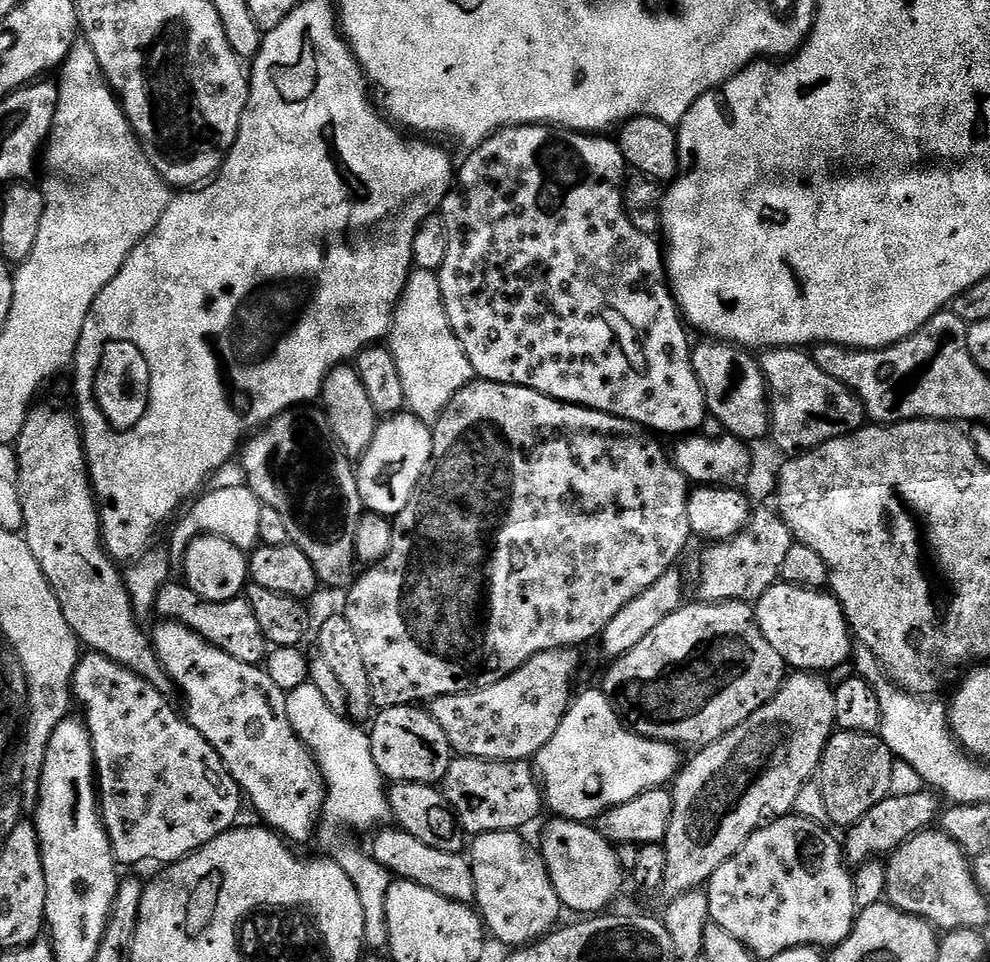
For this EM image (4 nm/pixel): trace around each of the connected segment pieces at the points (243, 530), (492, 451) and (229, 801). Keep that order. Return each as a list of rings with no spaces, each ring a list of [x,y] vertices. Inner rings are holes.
[[[233,460],[226,466],[222,466],[212,475],[208,486],[209,489],[216,491],[203,493],[187,509],[188,514],[182,520],[175,521],[175,524],[177,523],[174,528],[176,538],[170,546],[170,560],[176,570],[181,569],[184,565],[190,541],[200,535],[224,538],[245,552],[253,551],[259,543],[258,525],[263,504],[247,486],[243,465]]]
[[[477,379],[471,382],[460,392],[454,394],[454,398],[446,406],[444,412],[434,423],[432,428],[432,461],[428,467],[426,475],[420,479],[420,485],[416,487],[416,493],[410,498],[406,510],[399,512],[394,517],[392,526],[392,541],[390,542],[390,554],[384,559],[382,564],[373,564],[364,573],[355,577],[354,583],[347,589],[348,605],[342,608],[342,615],[348,619],[350,626],[354,626],[354,634],[358,637],[358,643],[362,649],[362,659],[366,662],[366,675],[370,678],[370,694],[372,695],[373,705],[377,709],[393,708],[403,704],[412,704],[413,702],[431,702],[437,700],[440,696],[453,696],[463,692],[472,692],[475,688],[485,688],[499,680],[505,680],[514,670],[518,670],[530,658],[534,658],[543,652],[554,652],[559,648],[579,649],[579,644],[588,644],[592,639],[603,637],[606,626],[610,626],[610,621],[614,619],[614,614],[622,610],[638,594],[650,590],[658,578],[662,578],[666,573],[673,571],[677,567],[676,559],[684,552],[688,540],[693,539],[690,530],[690,514],[688,513],[688,498],[690,495],[690,482],[676,469],[672,463],[671,455],[659,444],[655,435],[649,434],[638,424],[631,424],[629,420],[623,420],[617,416],[611,416],[605,412],[599,412],[593,408],[583,408],[577,404],[563,404],[561,400],[550,398],[546,394],[538,394],[538,390],[530,390],[522,386],[513,384],[495,384],[489,380]]]
[[[89,651],[81,659],[72,676],[72,694],[78,708],[84,711],[82,719],[88,725],[88,733],[92,739],[94,762],[96,763],[96,787],[100,797],[100,816],[104,820],[104,829],[108,831],[117,865],[144,864],[147,860],[157,860],[160,866],[171,866],[178,860],[186,859],[191,852],[196,852],[202,846],[206,846],[211,840],[221,836],[223,832],[229,831],[239,821],[236,819],[240,816],[240,800],[242,804],[240,787],[226,770],[226,766],[214,750],[214,746],[210,746],[210,742],[206,742],[206,738],[202,738],[202,734],[198,734],[198,730],[194,730],[194,726],[188,723],[181,713],[179,716],[172,709],[172,704],[168,701],[169,697],[165,693],[158,691],[153,684],[146,682],[129,668],[124,668],[121,664],[106,659],[102,654]]]

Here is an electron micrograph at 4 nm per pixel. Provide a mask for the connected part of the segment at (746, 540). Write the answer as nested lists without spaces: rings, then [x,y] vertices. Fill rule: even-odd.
[[[775,507],[760,508],[748,517],[748,525],[739,536],[710,546],[700,568],[700,596],[706,604],[724,604],[727,600],[755,602],[780,580],[782,562],[794,541],[792,531]]]

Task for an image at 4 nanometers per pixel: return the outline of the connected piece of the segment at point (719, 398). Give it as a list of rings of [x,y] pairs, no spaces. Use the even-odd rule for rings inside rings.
[[[711,338],[699,341],[692,350],[692,366],[706,398],[708,415],[722,422],[725,433],[745,442],[760,440],[770,432],[768,384],[760,370],[759,359],[751,351]]]

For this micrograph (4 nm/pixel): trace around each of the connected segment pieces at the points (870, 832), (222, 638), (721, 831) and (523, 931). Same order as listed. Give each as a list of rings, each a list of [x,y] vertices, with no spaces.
[[[923,791],[893,794],[874,806],[869,814],[864,815],[859,822],[847,829],[842,846],[845,851],[845,861],[852,866],[862,865],[880,857],[878,856],[880,854],[886,856],[896,851],[905,841],[917,836],[919,832],[929,831],[941,815],[942,804],[931,791]]]
[[[168,582],[157,595],[154,612],[156,616],[160,615],[161,621],[175,622],[196,632],[213,648],[221,648],[238,662],[263,665],[270,651],[262,626],[258,626],[258,618],[254,618],[254,610],[247,599],[237,598],[215,604],[196,596],[194,590],[190,590],[183,582]]]
[[[793,671],[791,675],[785,679],[784,684],[778,690],[778,694],[774,694],[774,698],[766,706],[762,706],[754,714],[750,714],[750,718],[746,718],[746,722],[742,722],[742,726],[738,726],[734,730],[730,730],[730,734],[726,734],[718,742],[707,744],[706,747],[699,749],[695,753],[696,756],[692,761],[685,763],[681,767],[674,783],[671,785],[672,793],[672,813],[670,814],[670,830],[664,835],[663,845],[668,852],[668,861],[666,862],[666,878],[664,879],[663,895],[673,898],[687,892],[694,892],[703,889],[707,885],[708,880],[714,874],[714,870],[718,870],[718,866],[722,866],[722,862],[726,862],[734,854],[738,854],[738,850],[742,850],[742,846],[746,842],[746,838],[750,838],[750,834],[754,834],[760,828],[761,824],[776,820],[779,816],[787,816],[796,807],[796,799],[798,794],[802,794],[802,790],[809,787],[808,780],[817,775],[820,767],[820,759],[824,753],[824,747],[833,731],[836,728],[836,719],[834,718],[834,688],[830,683],[827,684],[825,677],[820,674],[810,672]]]
[[[491,832],[475,837],[471,841],[470,863],[476,887],[475,907],[480,913],[484,927],[496,940],[508,946],[527,946],[553,931],[557,927],[562,905],[554,886],[550,882],[550,874],[546,870],[546,862],[535,847],[532,848],[523,840],[520,832]]]

